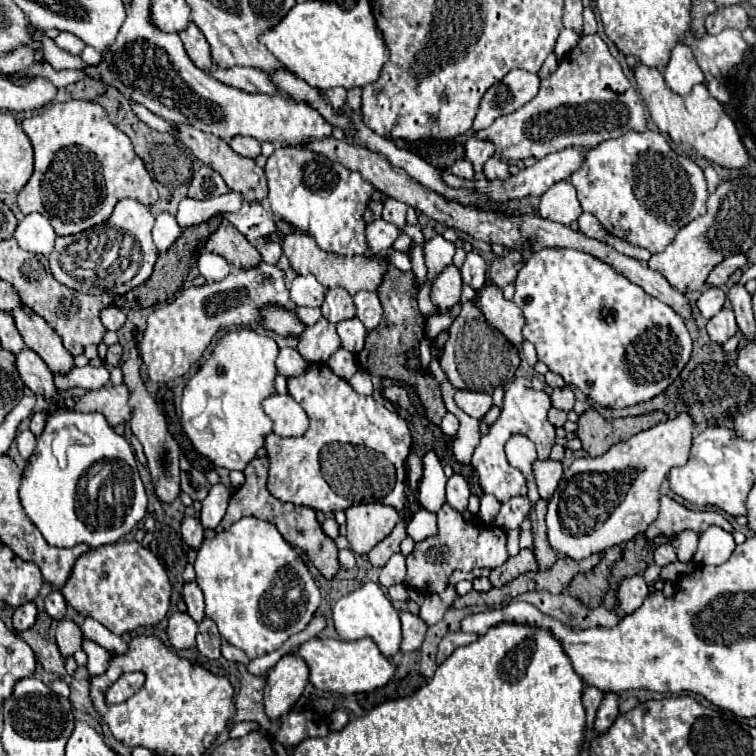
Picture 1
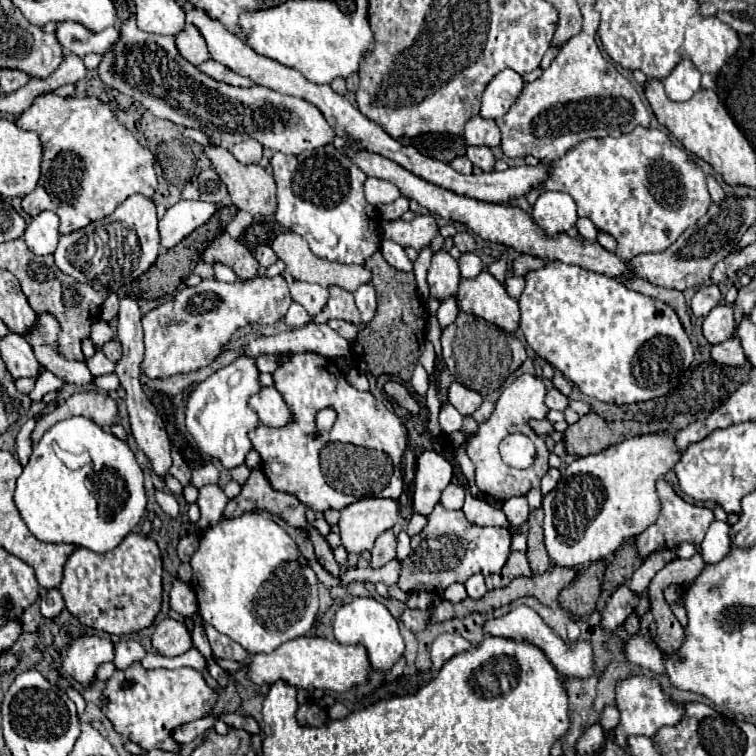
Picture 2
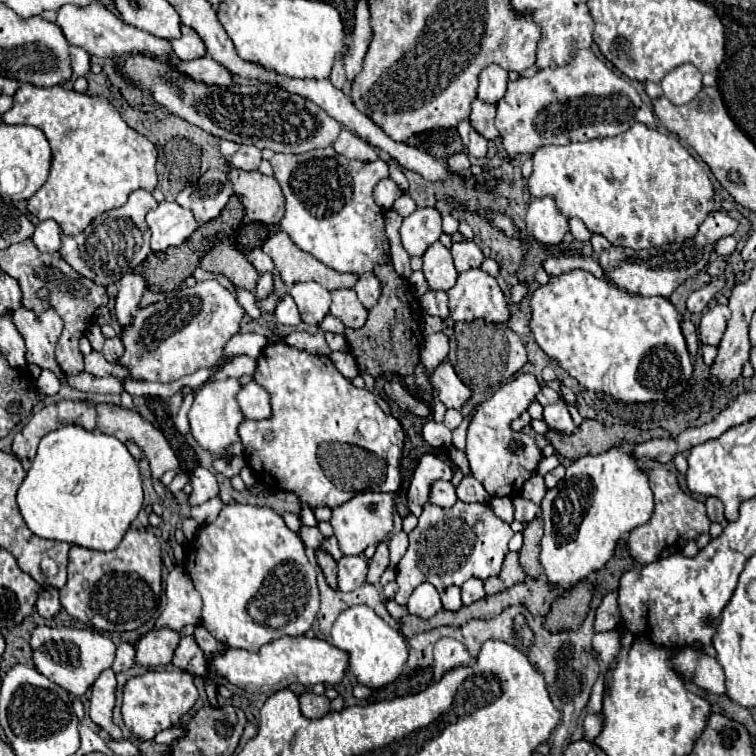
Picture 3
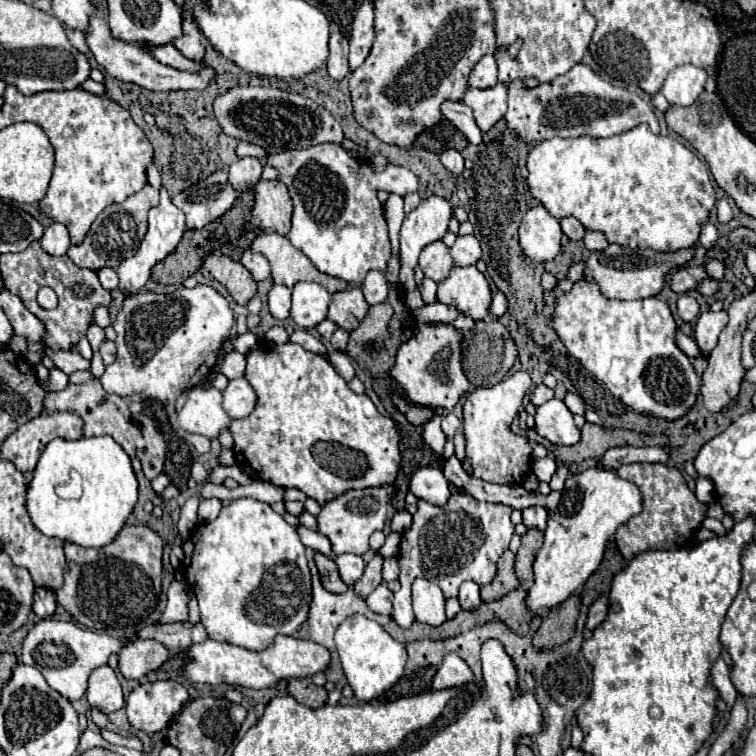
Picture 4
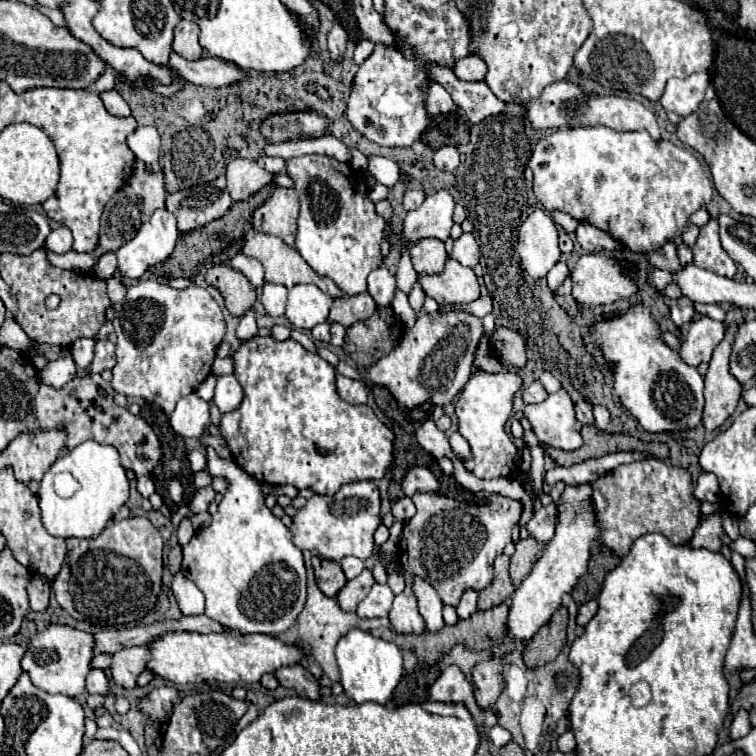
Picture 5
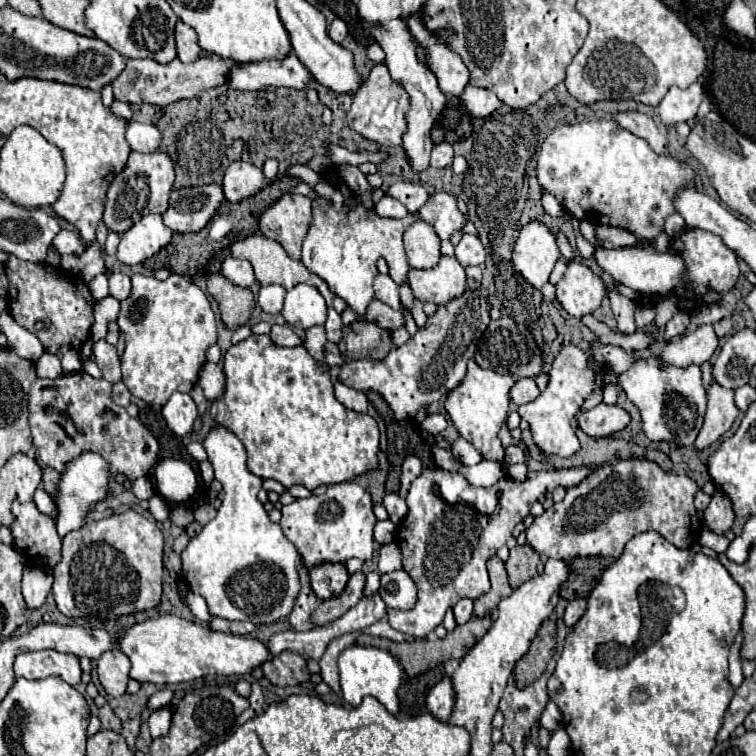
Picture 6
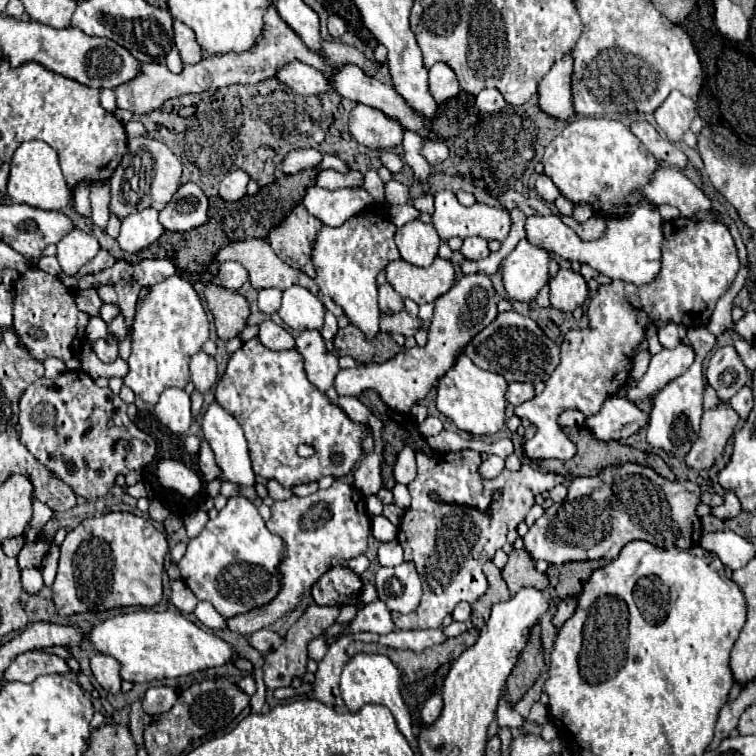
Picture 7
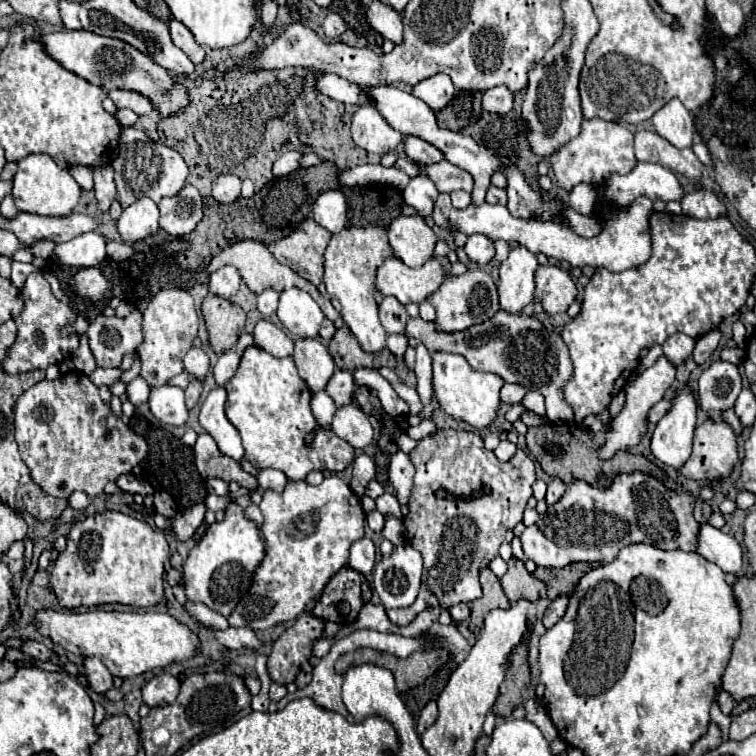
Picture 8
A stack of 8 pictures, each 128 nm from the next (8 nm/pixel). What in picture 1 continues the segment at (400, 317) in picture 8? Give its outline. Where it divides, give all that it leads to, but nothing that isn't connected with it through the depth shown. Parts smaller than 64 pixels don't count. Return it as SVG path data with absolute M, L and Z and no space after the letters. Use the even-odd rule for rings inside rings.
M362 290L354 296L354 304L356 304L356 316L358 320L368 328L374 330L382 318L382 306L380 300L376 296L376 292L368 292Z

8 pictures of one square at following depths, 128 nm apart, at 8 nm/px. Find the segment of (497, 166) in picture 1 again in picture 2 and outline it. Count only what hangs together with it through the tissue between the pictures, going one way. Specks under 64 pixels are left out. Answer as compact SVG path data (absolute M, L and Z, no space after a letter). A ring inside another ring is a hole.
M468 146L466 156L474 166L480 166L484 172L490 172L494 168L494 156L488 146Z

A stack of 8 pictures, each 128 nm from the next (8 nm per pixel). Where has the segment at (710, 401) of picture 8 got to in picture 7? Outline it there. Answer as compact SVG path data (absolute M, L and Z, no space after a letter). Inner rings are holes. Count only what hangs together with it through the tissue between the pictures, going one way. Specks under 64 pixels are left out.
M724 346L714 352L708 362L706 380L716 390L720 400L730 400L746 384L746 366L732 346Z

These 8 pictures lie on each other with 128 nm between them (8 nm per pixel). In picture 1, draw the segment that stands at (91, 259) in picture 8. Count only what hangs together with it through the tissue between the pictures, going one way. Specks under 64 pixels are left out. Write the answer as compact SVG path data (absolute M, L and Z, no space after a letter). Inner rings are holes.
M34 212L34 214L24 216L24 220L18 222L14 238L18 240L22 250L48 256L54 250L56 232L54 232L48 216Z

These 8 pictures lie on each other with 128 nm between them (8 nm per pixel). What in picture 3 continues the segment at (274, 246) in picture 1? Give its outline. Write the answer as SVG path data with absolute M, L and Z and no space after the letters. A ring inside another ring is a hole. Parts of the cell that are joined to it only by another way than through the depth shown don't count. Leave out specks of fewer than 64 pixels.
M254 248L254 250L248 254L248 262L256 268L258 274L264 274L264 272L272 272L272 270L274 270L274 264L272 264L270 256L266 256L260 248Z

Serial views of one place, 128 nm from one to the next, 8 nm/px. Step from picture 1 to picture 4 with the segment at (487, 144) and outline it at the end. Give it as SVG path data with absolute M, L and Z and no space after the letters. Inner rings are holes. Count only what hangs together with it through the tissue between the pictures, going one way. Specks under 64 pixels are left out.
M502 84L492 88L472 88L468 86L462 102L474 110L474 120L482 132L490 130L507 111L508 90Z

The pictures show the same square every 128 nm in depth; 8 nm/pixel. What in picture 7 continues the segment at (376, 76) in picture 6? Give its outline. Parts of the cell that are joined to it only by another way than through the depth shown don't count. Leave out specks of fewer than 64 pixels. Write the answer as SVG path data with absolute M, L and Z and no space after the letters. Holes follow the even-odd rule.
M356 104L356 108L350 112L348 128L358 144L380 152L400 146L404 136L404 130L398 126L398 122L364 104Z

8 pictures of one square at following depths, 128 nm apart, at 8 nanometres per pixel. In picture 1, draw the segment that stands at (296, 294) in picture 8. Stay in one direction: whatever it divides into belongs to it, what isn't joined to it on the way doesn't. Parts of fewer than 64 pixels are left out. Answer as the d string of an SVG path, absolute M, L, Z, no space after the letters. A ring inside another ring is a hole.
M296 276L292 286L290 286L290 300L296 306L310 306L310 308L320 308L324 302L326 288L312 276Z

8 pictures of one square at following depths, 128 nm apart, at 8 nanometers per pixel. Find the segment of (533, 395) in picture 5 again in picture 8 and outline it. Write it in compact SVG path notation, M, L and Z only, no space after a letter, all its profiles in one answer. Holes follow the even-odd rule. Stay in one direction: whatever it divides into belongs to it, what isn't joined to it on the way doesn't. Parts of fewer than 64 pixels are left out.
M504 384L502 390L500 390L500 398L502 398L504 404L518 404L518 402L522 402L524 394L526 394L526 390L520 384Z

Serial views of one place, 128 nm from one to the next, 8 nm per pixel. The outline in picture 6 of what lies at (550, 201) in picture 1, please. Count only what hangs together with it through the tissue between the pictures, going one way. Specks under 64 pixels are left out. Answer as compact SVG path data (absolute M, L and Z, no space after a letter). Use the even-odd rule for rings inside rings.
M530 222L520 230L512 252L512 264L530 286L542 288L548 282L558 254L558 244L550 230L540 222Z

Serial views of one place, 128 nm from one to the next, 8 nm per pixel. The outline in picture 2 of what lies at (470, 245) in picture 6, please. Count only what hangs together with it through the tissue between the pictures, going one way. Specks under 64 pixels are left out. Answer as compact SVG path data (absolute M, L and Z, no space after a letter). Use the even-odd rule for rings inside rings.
M464 252L464 254L460 254L458 266L460 266L462 278L474 278L474 274L480 274L480 272L482 272L482 260L480 260L478 254L474 254L474 252Z

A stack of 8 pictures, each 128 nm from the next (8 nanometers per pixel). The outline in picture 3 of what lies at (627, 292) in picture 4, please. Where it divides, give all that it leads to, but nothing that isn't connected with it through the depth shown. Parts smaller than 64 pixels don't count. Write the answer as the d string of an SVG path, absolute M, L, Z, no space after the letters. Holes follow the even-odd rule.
M710 212L702 222L698 234L684 242L672 242L660 248L632 250L622 246L610 246L598 254L598 264L604 268L608 280L626 290L630 296L664 296L668 298L688 276L698 274L706 268L710 254L714 252L714 242L720 236L728 236L736 230L738 222L732 220L726 212Z

